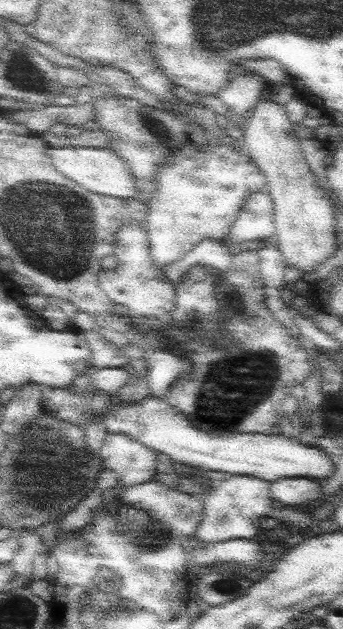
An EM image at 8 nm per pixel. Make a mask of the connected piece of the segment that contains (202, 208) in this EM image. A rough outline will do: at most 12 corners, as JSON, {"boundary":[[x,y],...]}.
{"boundary":[[189,140],[148,203],[162,269],[225,240],[269,187],[249,154]]}

